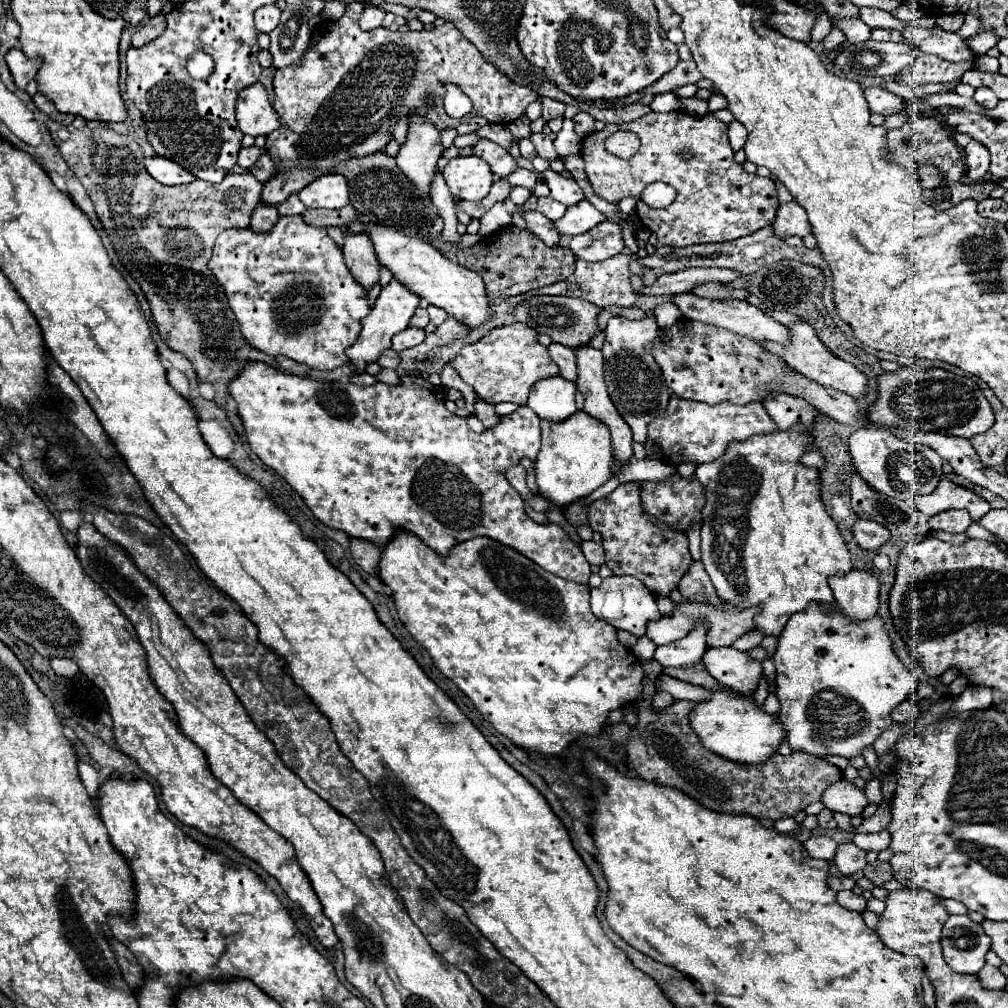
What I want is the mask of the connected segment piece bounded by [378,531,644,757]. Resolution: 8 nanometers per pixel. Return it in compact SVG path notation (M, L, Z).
M400 531L396 535L396 539L392 539L382 549L382 559L380 559L378 573L380 573L380 579L392 589L392 597L396 601L400 621L412 633L412 637L422 647L428 649L430 657L434 659L434 665L470 697L474 707L494 725L494 729L498 733L502 733L514 745L522 747L528 753L532 751L532 753L538 753L542 757L562 757L564 751L580 735L592 735L592 737L600 735L600 731L604 729L604 725L608 721L608 713L622 707L622 705L634 703L638 699L638 695L642 693L640 685L642 685L642 679L644 679L644 667L634 657L634 653L618 641L616 629L594 617L594 613L590 611L590 589L588 589L588 585L556 577L556 575L544 571L540 565L532 563L530 559L526 559L524 555L520 555L518 551L514 551L506 545L500 545L500 543L496 543L492 539L486 539L486 537L476 537L476 539L470 539L470 541L464 541L460 545L456 545L450 551L450 555L440 557L436 551L432 551L428 545L424 545L416 535Z

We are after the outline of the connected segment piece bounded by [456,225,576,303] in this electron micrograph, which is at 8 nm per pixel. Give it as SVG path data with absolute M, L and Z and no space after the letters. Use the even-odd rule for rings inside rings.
M514 225L494 231L492 235L476 243L476 247L458 251L456 259L460 265L476 271L484 279L486 295L490 303L498 303L506 297L528 293L532 289L564 281L574 273L574 263L576 263L576 257L568 247L554 247L554 249L546 247L528 229L518 229Z

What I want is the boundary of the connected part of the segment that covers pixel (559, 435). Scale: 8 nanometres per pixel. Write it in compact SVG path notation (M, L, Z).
M576 411L562 423L542 421L542 449L534 461L538 495L558 507L566 507L594 489L604 485L612 473L612 447L610 431L604 423Z

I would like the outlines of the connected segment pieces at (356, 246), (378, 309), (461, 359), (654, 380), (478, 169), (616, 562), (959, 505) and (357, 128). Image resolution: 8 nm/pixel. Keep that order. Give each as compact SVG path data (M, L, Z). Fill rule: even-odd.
M348 233L344 239L346 243L342 247L342 253L350 273L366 291L370 291L380 281L380 263L374 255L374 247L366 233Z
M392 279L378 295L376 299L376 305L372 307L372 311L362 319L362 331L360 331L360 337L358 341L348 347L348 359L350 359L350 365L352 365L352 373L354 375L360 375L366 371L366 365L378 361L378 357L382 355L382 351L390 349L392 347L392 337L398 333L398 331L404 331L408 327L408 321L410 317L414 315L416 307L418 307L420 299L418 295L410 293L404 285L400 285L396 279Z
M524 323L490 329L480 341L464 347L460 355L456 355L456 359L452 361L452 367L458 371L462 381L474 387L478 399L490 405L504 401L526 405L528 391L538 379L558 375L558 367L550 359L548 349L538 343L538 333Z
M646 315L640 321L630 321L622 317L612 317L606 325L606 341L602 347L604 353L604 369L606 383L612 403L618 407L622 419L630 425L636 443L646 443L648 439L648 423L666 411L672 391L664 383L662 371L656 365L650 349L652 339L658 335L658 323L654 315Z
M476 155L456 157L448 161L442 175L452 197L464 199L464 201L484 199L494 183L494 175L488 163Z
M634 481L618 485L608 497L598 499L588 509L588 523L594 531L602 533L606 565L612 575L632 575L640 579L654 595L668 597L678 589L680 579L692 565L688 551L688 539L678 531L660 529L642 515L640 491ZM608 501L608 503L606 503Z
M946 477L940 479L940 483L930 495L914 497L914 505L928 517L940 511L948 511L948 509L966 509L974 523L990 511L990 503L986 503L970 489L964 489Z
M360 3L346 5L340 19L312 31L310 45L298 63L276 69L272 79L274 109L282 125L266 137L266 151L278 165L278 175L264 185L262 203L280 205L300 187L330 173L334 165L380 151L392 139L398 119L412 109L422 109L438 129L458 127L476 115L486 117L490 123L508 125L538 99L536 91L512 83L494 65L486 63L452 23L432 31L400 33L384 27L362 31L358 27L360 15ZM444 83L456 83L470 95L474 103L470 115L462 119L446 115L442 105ZM426 89L432 89L428 95L436 95L432 105L422 105Z

